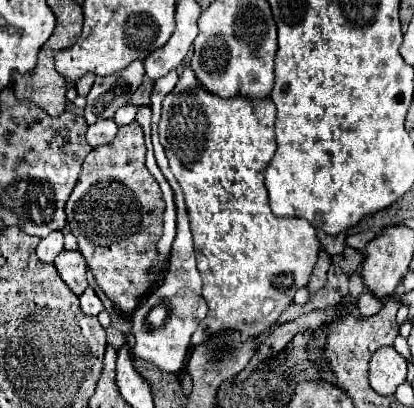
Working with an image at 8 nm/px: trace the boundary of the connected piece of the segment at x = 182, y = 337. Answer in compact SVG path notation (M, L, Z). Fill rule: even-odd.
M171 70L167 76L159 78L153 86L153 92L151 92L151 110L153 110L153 118L151 118L151 138L153 138L153 148L155 148L155 158L157 158L157 164L163 172L163 176L167 178L167 182L171 184L173 188L173 194L175 194L175 206L177 206L177 236L175 236L175 242L173 242L173 248L171 248L171 258L169 258L169 264L167 264L167 270L163 272L163 280L155 286L155 290L137 306L137 310L133 312L131 316L131 324L133 324L133 338L135 338L135 344L133 344L133 354L137 358L143 358L143 360L149 360L153 364L157 364L161 370L165 372L179 372L183 368L183 362L185 362L185 356L187 356L187 350L189 350L189 338L191 334L197 330L197 326L201 324L201 320L207 316L207 304L201 296L201 276L195 268L195 252L193 252L193 238L191 238L191 230L189 230L189 220L187 220L187 210L185 210L185 202L183 202L183 192L177 184L177 180L173 178L171 170L169 170L169 164L167 164L167 156L165 156L165 150L157 138L157 122L159 122L159 116L161 116L161 102L163 98L167 96L167 92L171 92L177 84L177 72ZM157 304L165 304L167 306L167 318L165 318L165 324L155 328L147 322L147 314L151 312L151 308L155 308Z

